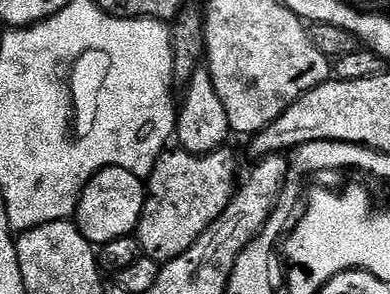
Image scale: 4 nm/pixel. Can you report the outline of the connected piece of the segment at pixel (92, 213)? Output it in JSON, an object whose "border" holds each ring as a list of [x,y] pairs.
{"border":[[[104,166],[83,188],[77,199],[75,225],[94,247],[106,246],[111,240],[130,237],[136,231],[145,207],[146,183],[127,168]]]}

